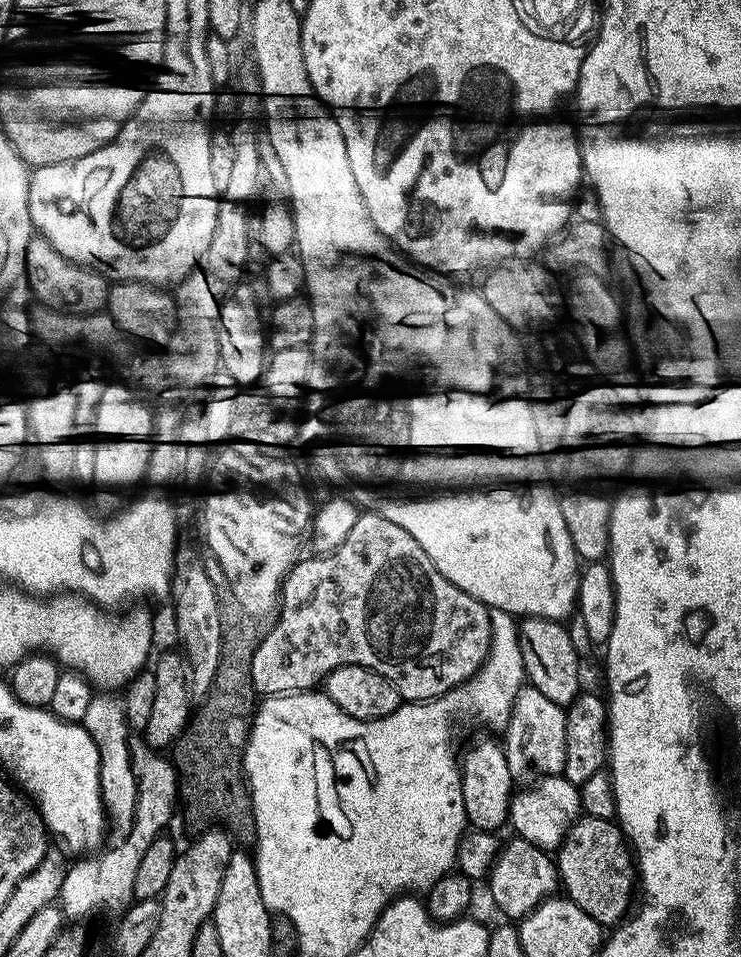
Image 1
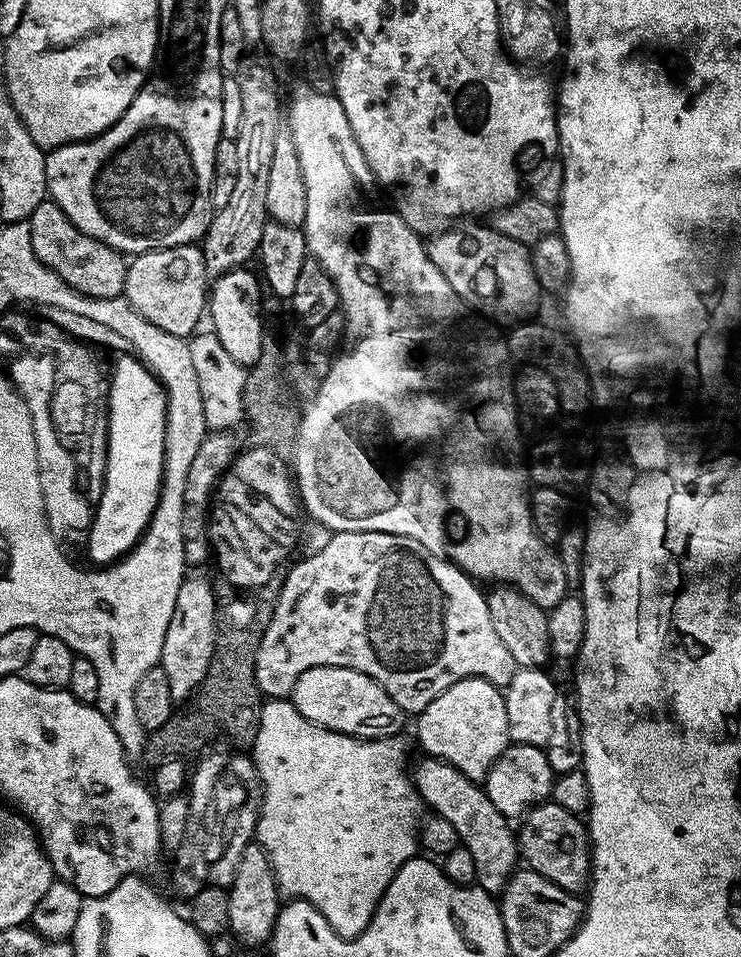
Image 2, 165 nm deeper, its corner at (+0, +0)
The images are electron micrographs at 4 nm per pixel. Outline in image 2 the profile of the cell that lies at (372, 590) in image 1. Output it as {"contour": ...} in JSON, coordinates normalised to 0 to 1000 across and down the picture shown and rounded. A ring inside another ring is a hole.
{"contour":[[[455,556],[441,561],[444,564],[428,575],[422,581],[416,581],[412,585],[405,585],[399,590],[395,588],[387,595],[389,603],[382,603],[377,622],[370,627],[370,637],[359,654],[356,666],[348,675],[345,688],[345,711],[352,724],[362,729],[389,729],[394,726],[397,713],[413,700],[428,698],[429,696],[451,696],[452,698],[476,698],[510,713],[532,734],[547,746],[565,746],[596,721],[613,717],[613,713],[628,711],[636,706],[650,708],[661,713],[672,720],[682,720],[694,708],[699,695],[694,692],[694,683],[683,679],[683,674],[677,667],[672,667],[672,658],[667,658],[667,650],[661,650],[661,627],[648,620],[649,611],[638,603],[630,601],[617,589],[599,581],[588,581],[570,566],[564,566],[552,560],[538,560],[525,556]]]}

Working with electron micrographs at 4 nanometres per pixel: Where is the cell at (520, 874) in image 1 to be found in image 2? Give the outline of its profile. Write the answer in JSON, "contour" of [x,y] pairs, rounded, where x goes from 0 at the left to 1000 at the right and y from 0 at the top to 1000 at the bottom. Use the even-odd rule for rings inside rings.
{"contour":[[[571,793],[563,798],[560,795],[553,807],[568,837],[576,843],[579,840],[587,852],[602,855],[602,859],[613,863],[619,881],[640,896],[640,913],[646,928],[665,934],[679,933],[686,918],[699,907],[699,874],[686,862],[690,861],[687,854],[677,852],[667,843],[667,838],[661,838],[652,822],[644,816],[629,813],[623,805],[607,800],[601,794]]]}

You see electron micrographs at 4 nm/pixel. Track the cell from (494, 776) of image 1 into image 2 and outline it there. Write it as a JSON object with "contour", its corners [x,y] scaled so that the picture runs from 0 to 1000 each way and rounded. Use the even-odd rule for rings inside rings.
{"contour":[[[644,706],[613,713],[580,738],[560,749],[561,769],[576,789],[586,794],[601,794],[607,800],[623,805],[629,813],[653,816],[659,807],[686,783],[686,755],[680,724],[661,713]]]}

